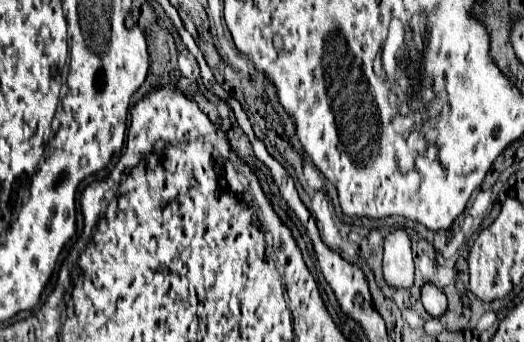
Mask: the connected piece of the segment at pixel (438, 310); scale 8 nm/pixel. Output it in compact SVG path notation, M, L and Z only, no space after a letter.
M430 282L422 284L420 296L422 296L422 304L424 304L424 308L426 308L426 312L428 312L430 316L442 316L442 314L448 310L444 292L442 292L438 286L430 284Z

